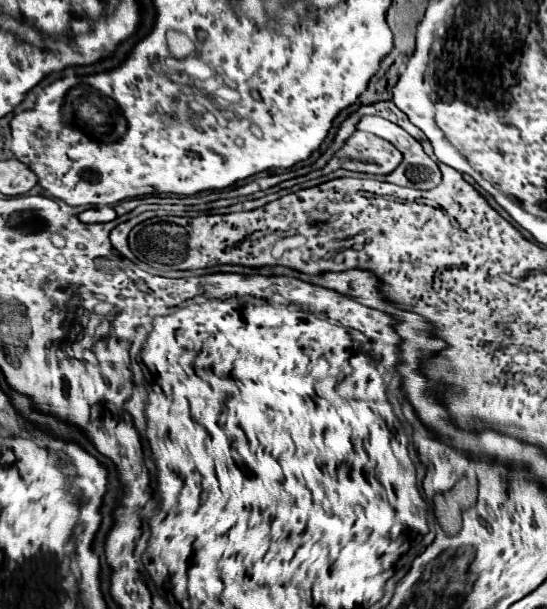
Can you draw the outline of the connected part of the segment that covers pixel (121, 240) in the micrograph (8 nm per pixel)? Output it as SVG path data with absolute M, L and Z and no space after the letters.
M122 223L122 225L118 225L112 233L110 233L110 241L112 241L112 245L114 245L114 249L122 255L122 257L128 257L128 253L130 253L130 249L128 249L128 233L130 233L130 225L128 223Z

